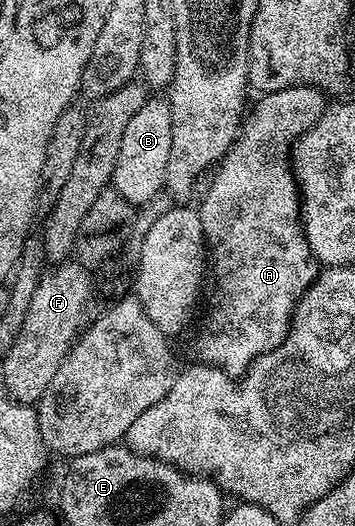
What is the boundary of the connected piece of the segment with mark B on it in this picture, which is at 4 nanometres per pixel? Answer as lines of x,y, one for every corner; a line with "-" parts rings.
150,97
127,121
127,130
123,132
123,141
119,145
119,157
115,161
112,190
118,191
134,205
146,205
154,202
157,194
162,194
167,173
167,161
171,157
171,109
164,98

